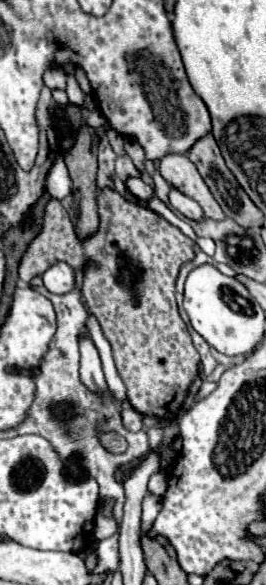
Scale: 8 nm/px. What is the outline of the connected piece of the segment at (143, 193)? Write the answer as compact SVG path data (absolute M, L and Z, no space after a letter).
M130 176L130 178L126 180L126 188L128 188L130 194L134 194L134 196L136 196L138 200L142 200L142 202L150 200L152 194L154 194L154 190L152 190L140 176Z

